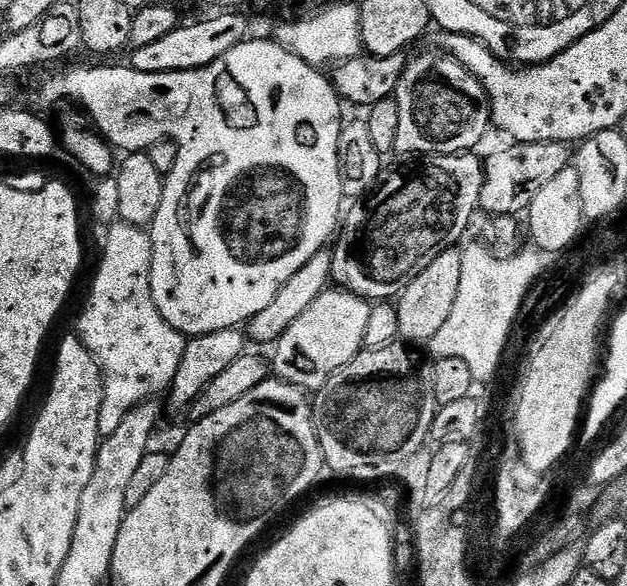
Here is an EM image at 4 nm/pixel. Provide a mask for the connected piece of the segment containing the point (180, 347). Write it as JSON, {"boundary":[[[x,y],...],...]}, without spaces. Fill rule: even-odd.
{"boundary":[[[116,220],[106,227],[103,259],[91,282],[87,307],[79,318],[78,337],[93,352],[103,373],[100,435],[117,432],[121,420],[142,402],[166,391],[177,376],[187,342],[165,319],[153,300],[151,265],[153,244],[144,227]]]}

